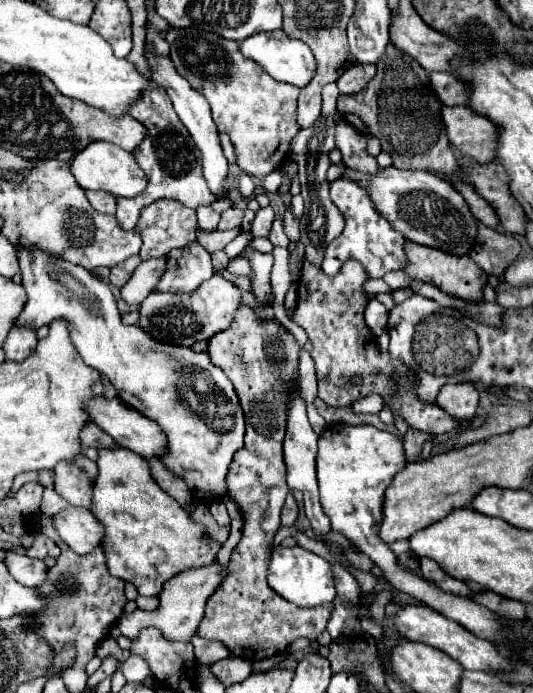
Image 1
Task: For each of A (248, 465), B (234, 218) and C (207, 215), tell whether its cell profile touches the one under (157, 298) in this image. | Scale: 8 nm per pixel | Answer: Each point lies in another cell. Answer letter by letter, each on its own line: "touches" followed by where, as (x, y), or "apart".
A: touches (234, 315)
B: apart
C: apart

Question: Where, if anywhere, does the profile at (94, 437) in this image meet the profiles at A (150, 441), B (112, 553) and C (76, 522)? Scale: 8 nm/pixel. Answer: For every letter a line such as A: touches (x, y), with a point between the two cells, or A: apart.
A: touches (106, 432)
B: touches (108, 448)
C: apart

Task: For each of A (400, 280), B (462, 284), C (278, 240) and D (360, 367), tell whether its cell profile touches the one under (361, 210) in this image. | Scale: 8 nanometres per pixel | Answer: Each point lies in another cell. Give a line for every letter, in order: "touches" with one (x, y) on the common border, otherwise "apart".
A: touches (393, 270)
B: touches (406, 255)
C: apart
D: touches (343, 264)

